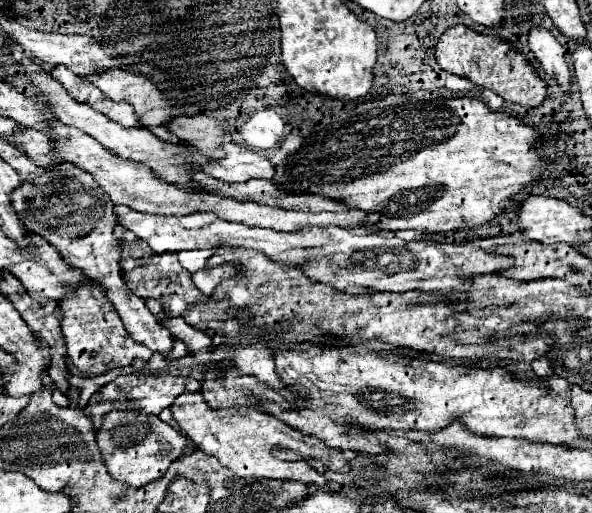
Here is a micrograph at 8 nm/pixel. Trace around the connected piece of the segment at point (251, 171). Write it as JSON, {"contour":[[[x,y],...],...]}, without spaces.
{"contour":[[[228,142],[224,144],[224,152],[226,156],[222,160],[216,160],[214,164],[204,166],[204,172],[208,176],[224,180],[224,182],[244,182],[250,178],[270,180],[276,174],[276,166],[272,164],[270,158],[246,146]]]}

